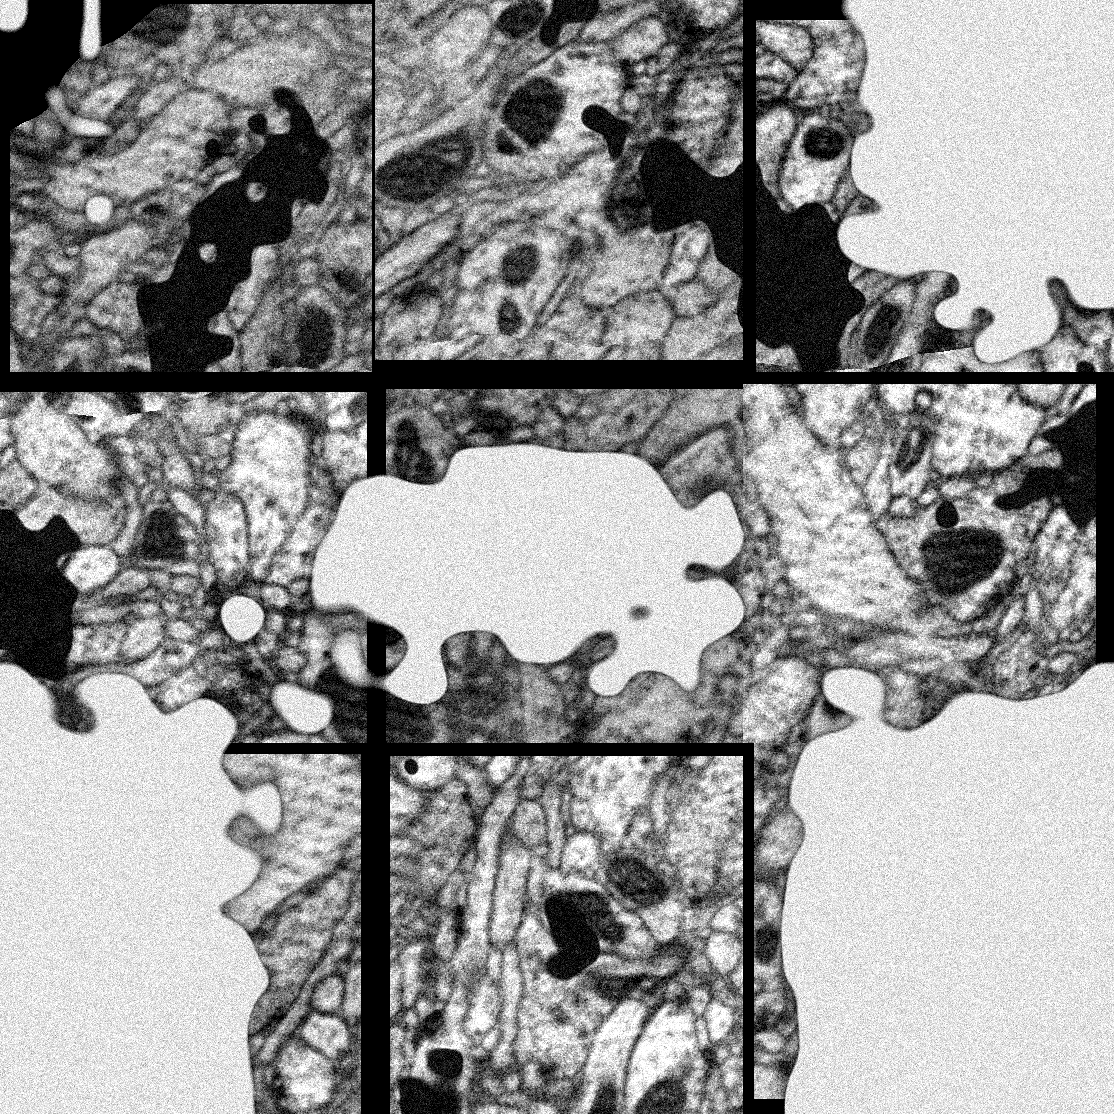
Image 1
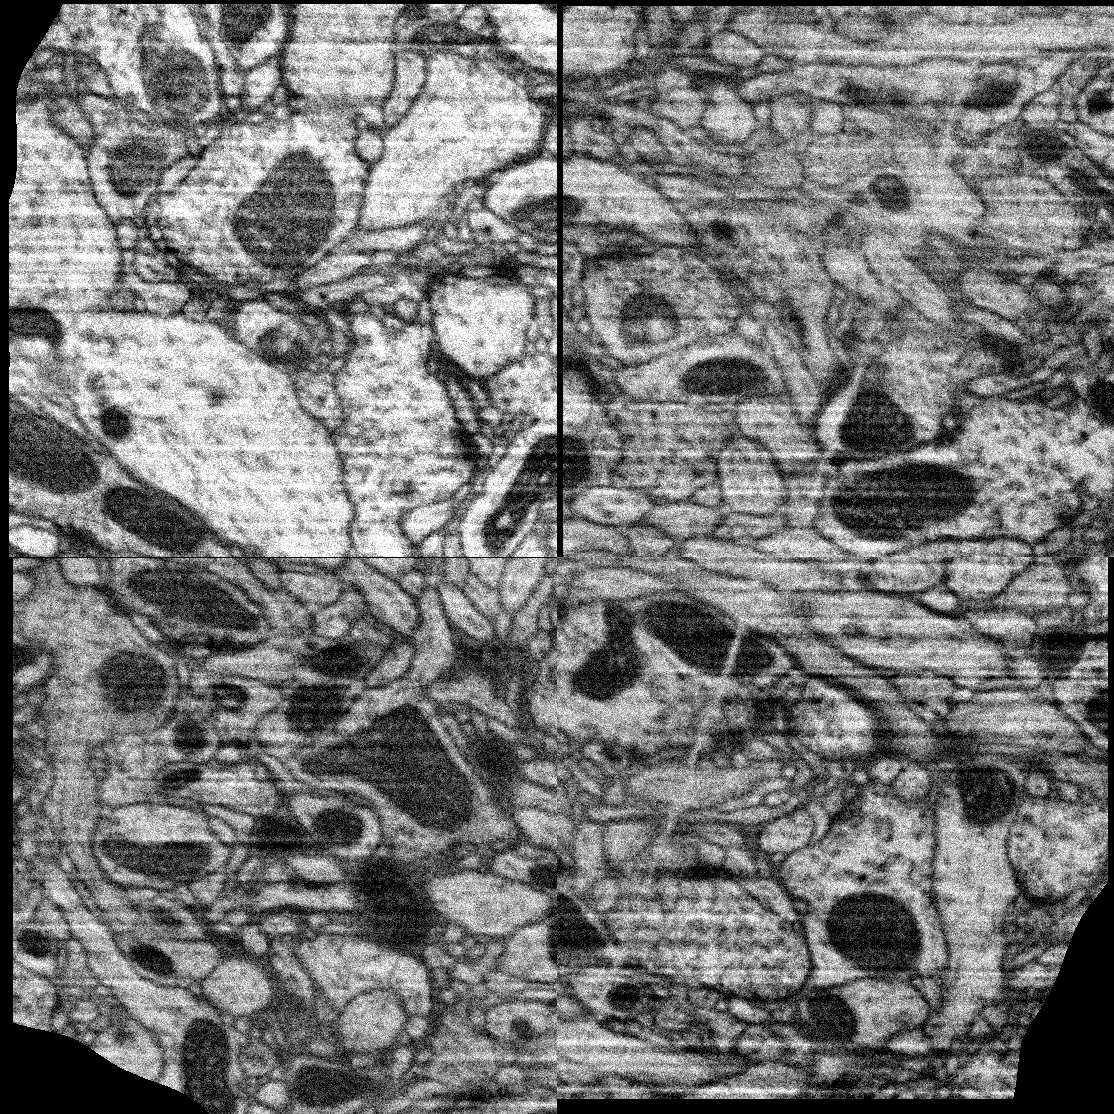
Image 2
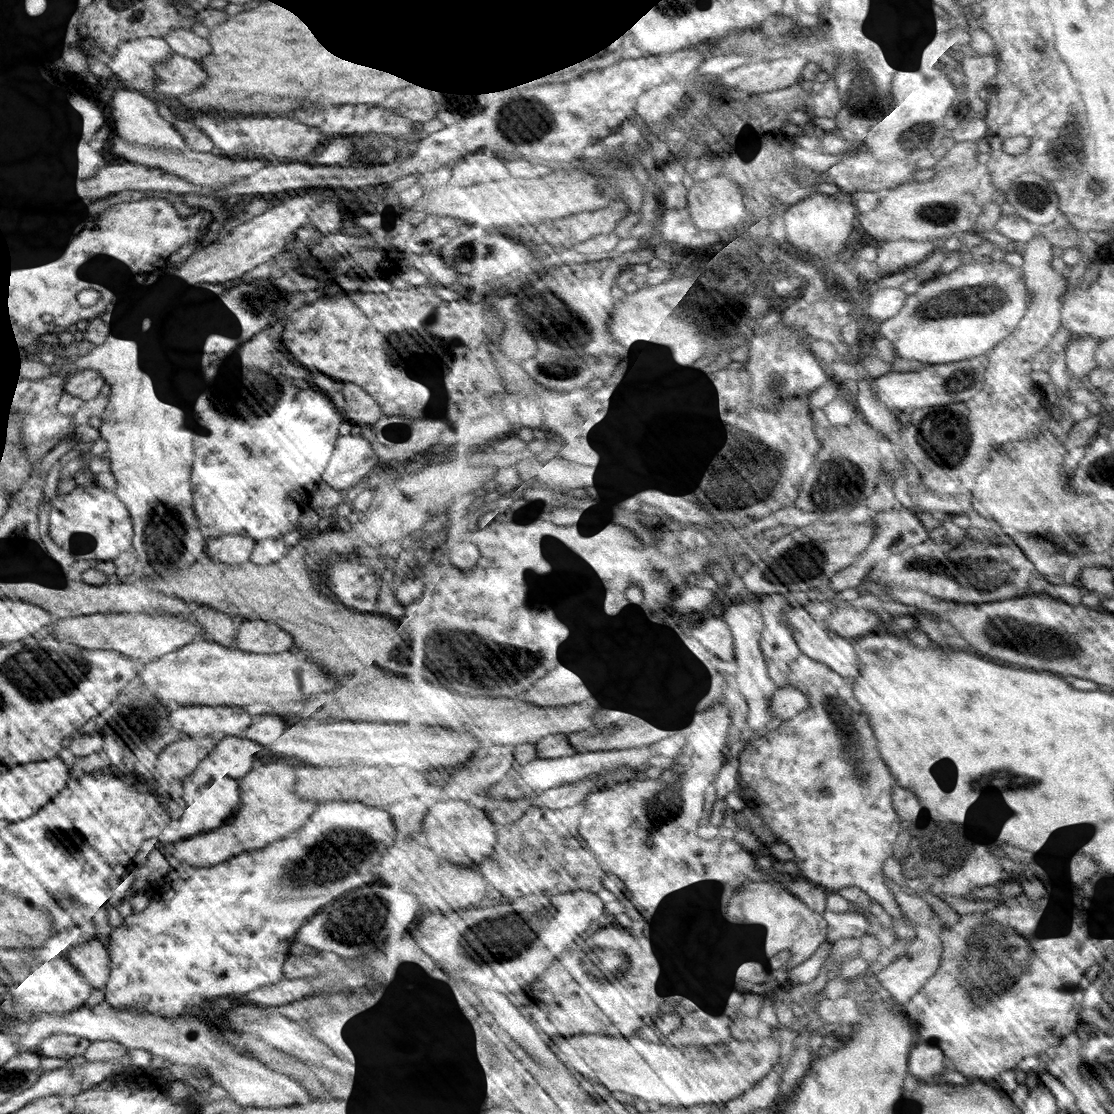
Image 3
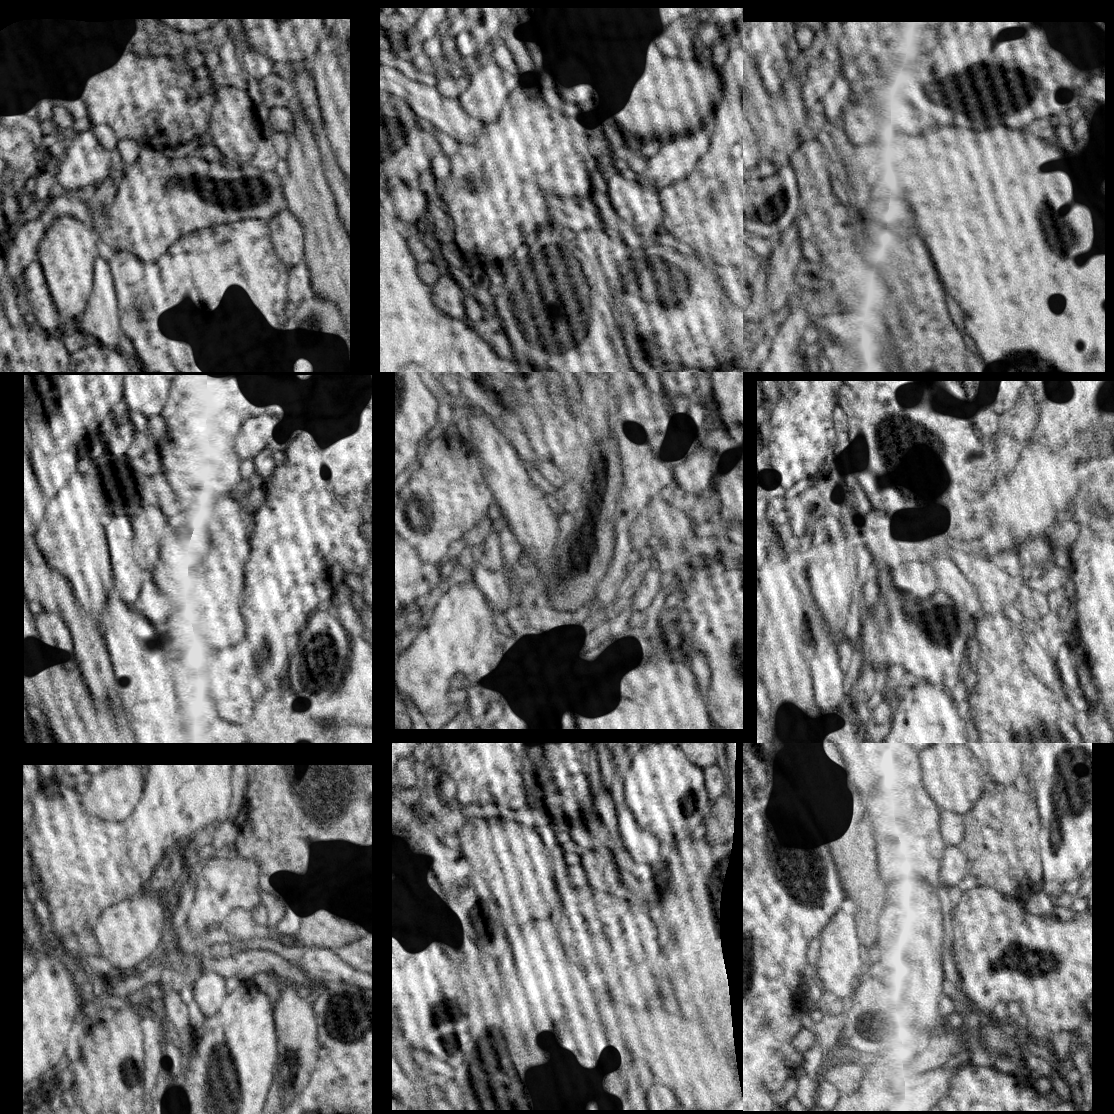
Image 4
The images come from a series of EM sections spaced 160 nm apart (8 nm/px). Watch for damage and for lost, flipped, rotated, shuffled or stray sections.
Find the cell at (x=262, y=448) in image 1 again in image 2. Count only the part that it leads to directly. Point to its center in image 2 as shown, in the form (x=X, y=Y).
(x=480, y=324)

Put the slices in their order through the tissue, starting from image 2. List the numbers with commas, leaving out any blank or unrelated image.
2, 3, 4, 1

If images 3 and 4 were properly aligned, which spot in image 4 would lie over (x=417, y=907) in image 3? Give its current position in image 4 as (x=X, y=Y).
(x=327, y=726)

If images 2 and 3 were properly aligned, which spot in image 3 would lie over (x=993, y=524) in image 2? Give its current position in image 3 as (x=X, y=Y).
(x=218, y=863)

